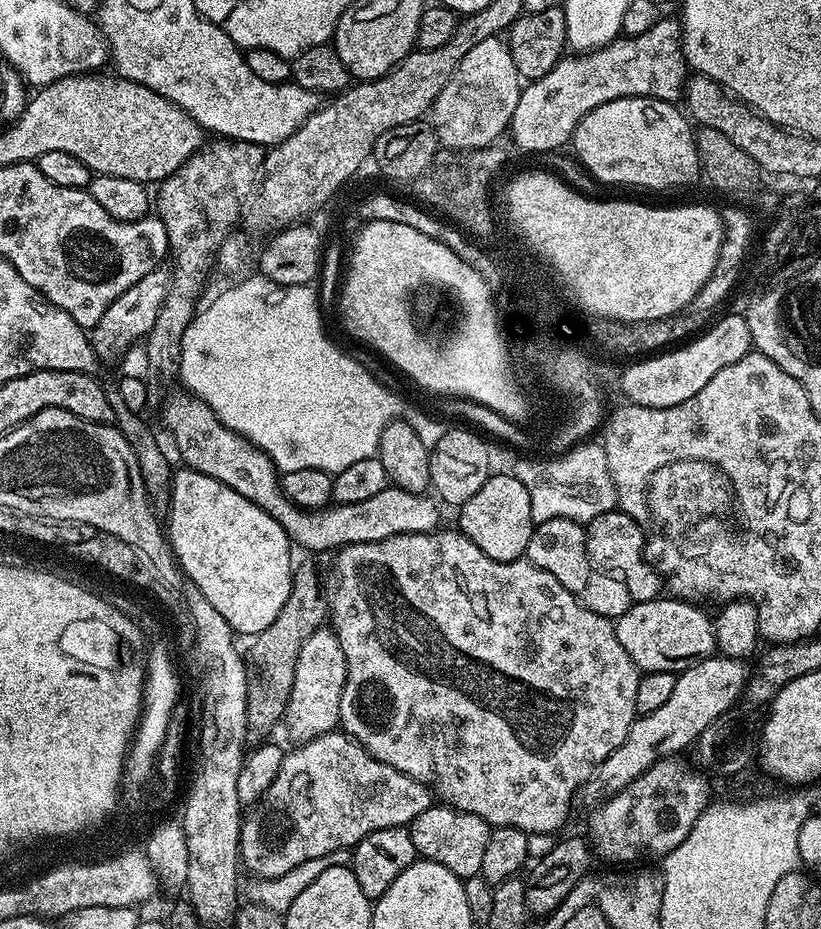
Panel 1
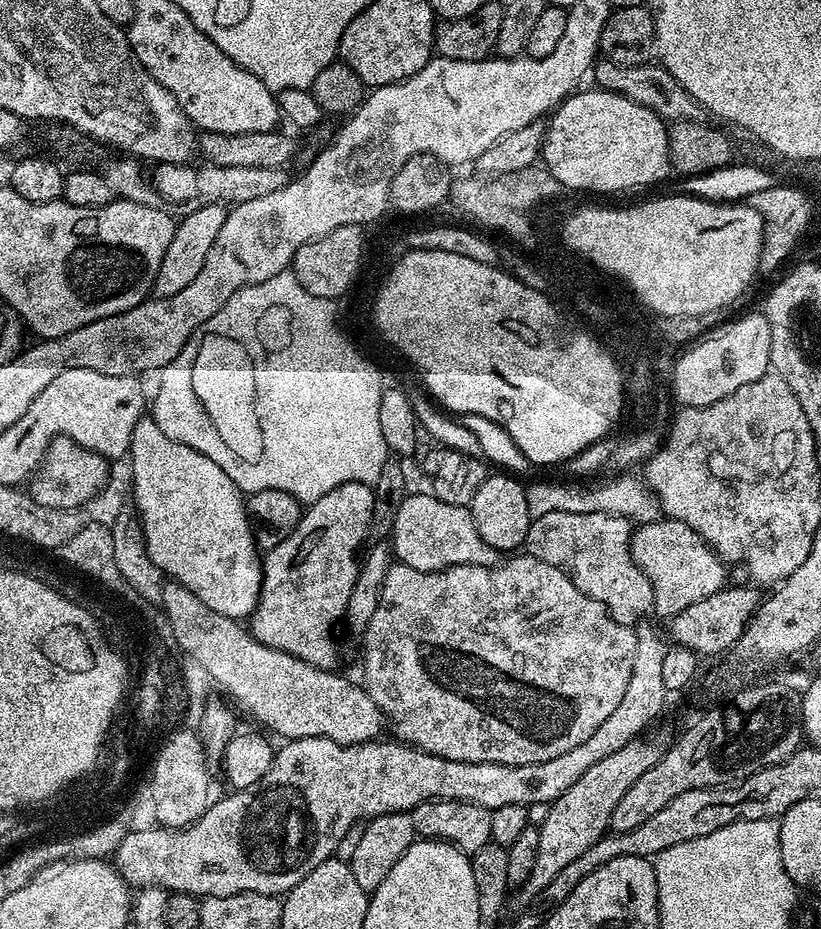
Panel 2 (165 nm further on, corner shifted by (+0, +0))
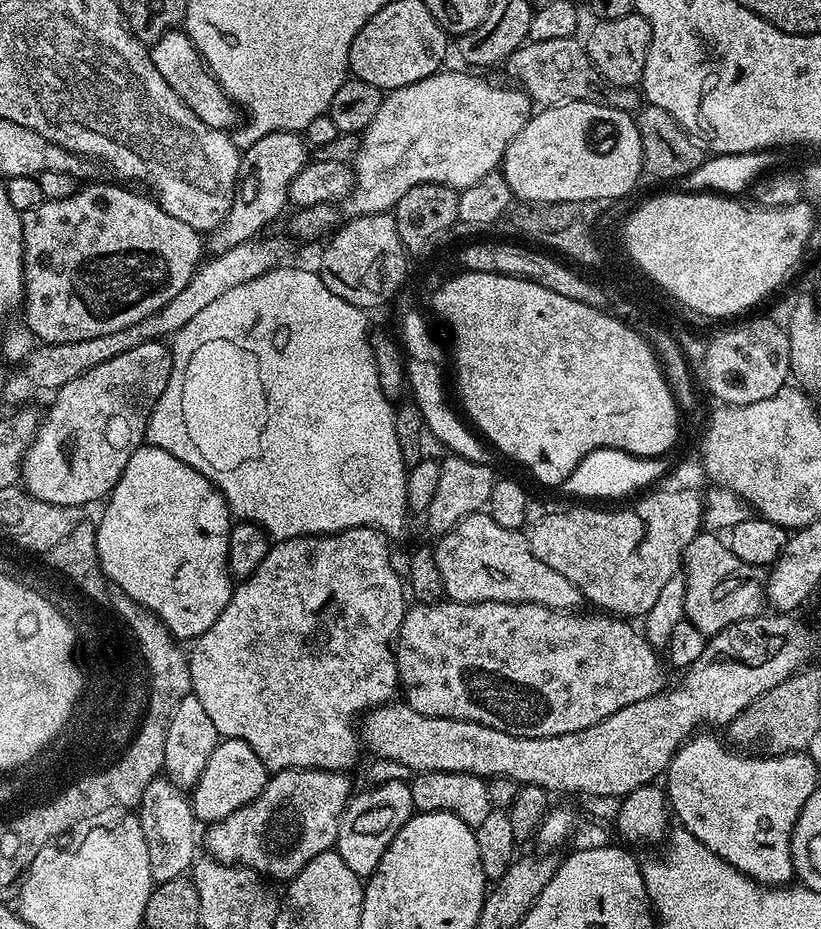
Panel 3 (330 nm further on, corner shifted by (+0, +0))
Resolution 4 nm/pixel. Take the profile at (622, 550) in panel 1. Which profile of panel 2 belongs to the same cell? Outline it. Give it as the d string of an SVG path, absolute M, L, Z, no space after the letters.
M661 518L641 523L633 531L628 549L632 561L644 571L654 590L655 615L663 618L677 616L686 610L686 606L694 606L694 602L702 602L719 588L725 587L725 561L712 551L701 536L694 534L686 522Z

